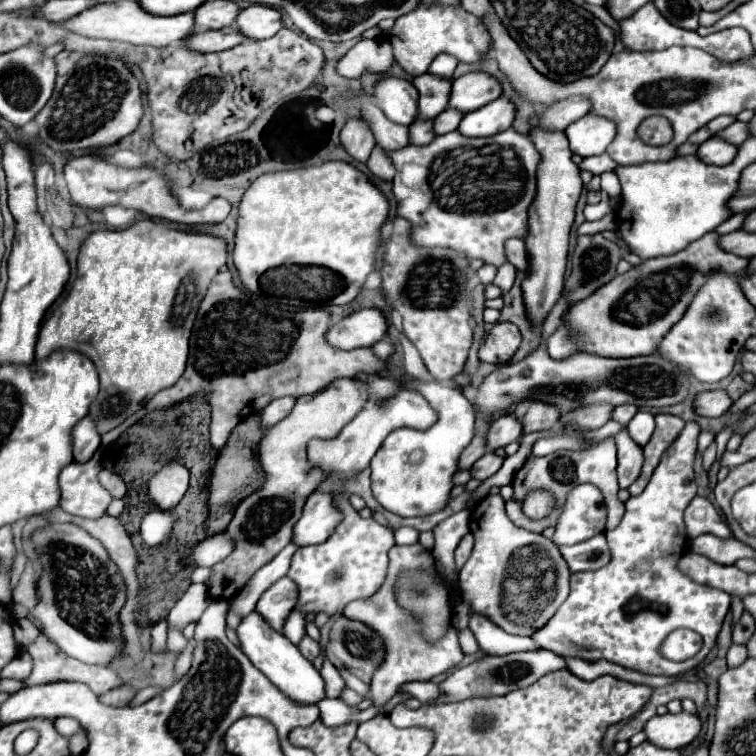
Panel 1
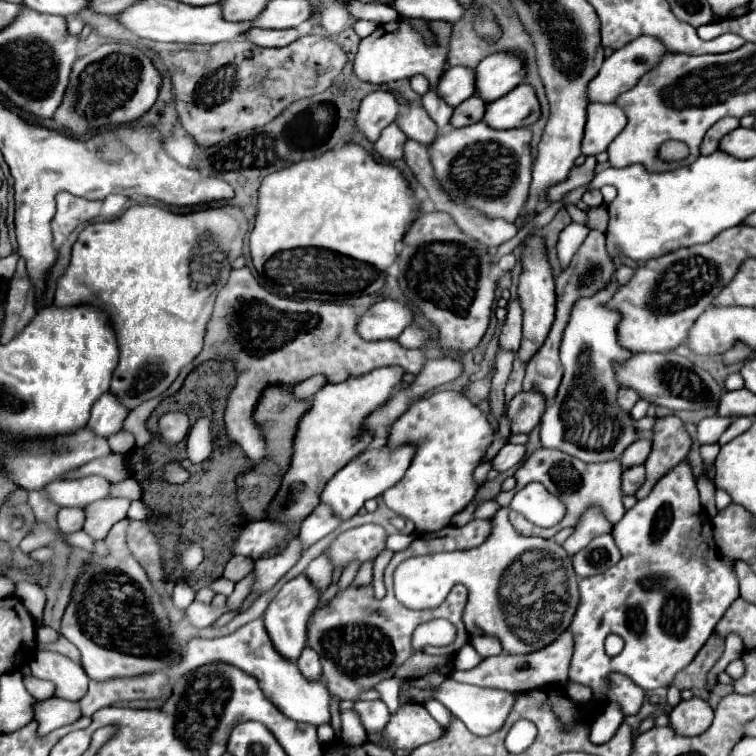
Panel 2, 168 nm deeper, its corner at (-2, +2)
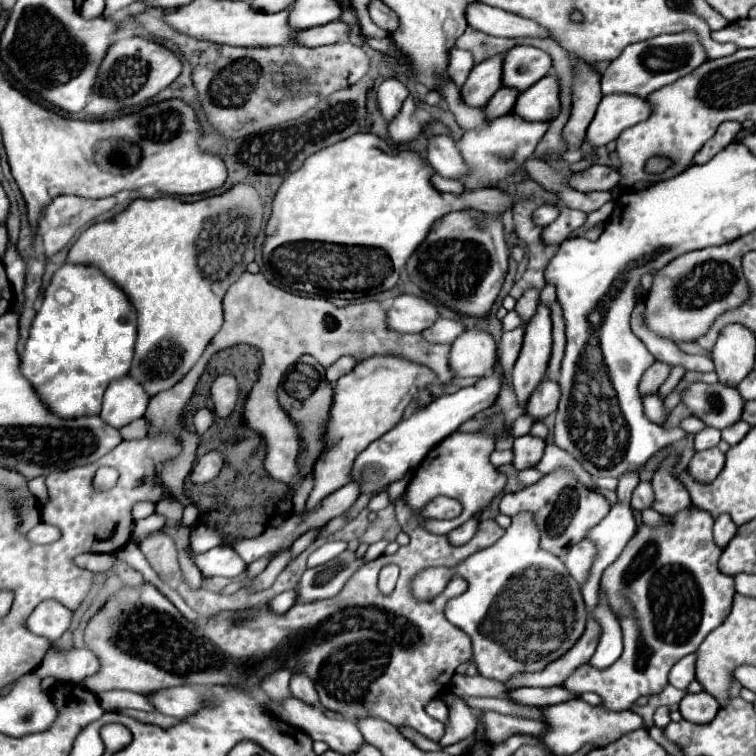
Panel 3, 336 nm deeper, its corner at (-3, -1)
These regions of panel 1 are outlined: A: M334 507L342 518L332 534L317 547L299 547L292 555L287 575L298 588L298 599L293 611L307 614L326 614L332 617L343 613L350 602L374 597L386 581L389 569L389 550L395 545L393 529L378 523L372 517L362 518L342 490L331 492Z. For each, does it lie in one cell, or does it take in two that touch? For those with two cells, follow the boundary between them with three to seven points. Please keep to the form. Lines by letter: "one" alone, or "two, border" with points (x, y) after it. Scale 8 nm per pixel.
A: one

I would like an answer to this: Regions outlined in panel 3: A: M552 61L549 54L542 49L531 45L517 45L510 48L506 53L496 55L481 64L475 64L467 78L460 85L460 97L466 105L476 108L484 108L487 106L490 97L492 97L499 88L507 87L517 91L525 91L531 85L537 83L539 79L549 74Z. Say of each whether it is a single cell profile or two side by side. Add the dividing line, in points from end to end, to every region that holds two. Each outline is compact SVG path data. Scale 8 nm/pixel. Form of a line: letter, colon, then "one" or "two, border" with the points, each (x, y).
A: two, border (503, 54), (501, 64), (502, 86)

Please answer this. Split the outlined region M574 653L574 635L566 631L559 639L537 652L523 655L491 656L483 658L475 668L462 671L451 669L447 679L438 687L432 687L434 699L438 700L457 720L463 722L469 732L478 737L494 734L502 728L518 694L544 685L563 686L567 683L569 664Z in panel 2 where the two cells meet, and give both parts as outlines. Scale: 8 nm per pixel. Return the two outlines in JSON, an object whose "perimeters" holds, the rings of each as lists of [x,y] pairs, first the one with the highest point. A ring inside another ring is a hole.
{"perimeters":[[[[566,631],[564,635],[560,635],[559,639],[552,642],[547,648],[542,648],[537,652],[523,655],[505,655],[505,653],[502,653],[498,656],[483,658],[471,670],[462,671],[452,668],[446,675],[447,679],[452,679],[455,682],[484,688],[497,688],[519,694],[544,685],[565,685],[573,653],[574,635]]],[[[446,679],[440,686],[430,689],[434,691],[434,699],[443,704],[455,719],[462,721],[468,731],[478,737],[492,735],[500,730],[518,701],[517,692],[471,686],[452,679]]]]}

